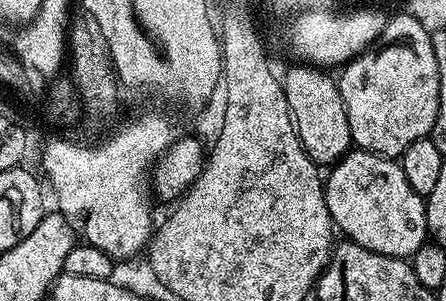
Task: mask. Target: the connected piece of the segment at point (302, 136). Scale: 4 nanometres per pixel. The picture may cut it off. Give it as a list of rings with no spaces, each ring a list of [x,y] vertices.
[[[297,63],[297,68],[289,70],[282,76],[282,87],[288,108],[292,112],[292,121],[296,124],[296,133],[306,150],[308,157],[317,166],[331,166],[340,160],[353,147],[352,135],[350,134],[350,122],[346,116],[346,106],[340,97],[340,85],[335,79],[332,80],[316,66],[309,66],[307,63]]]

